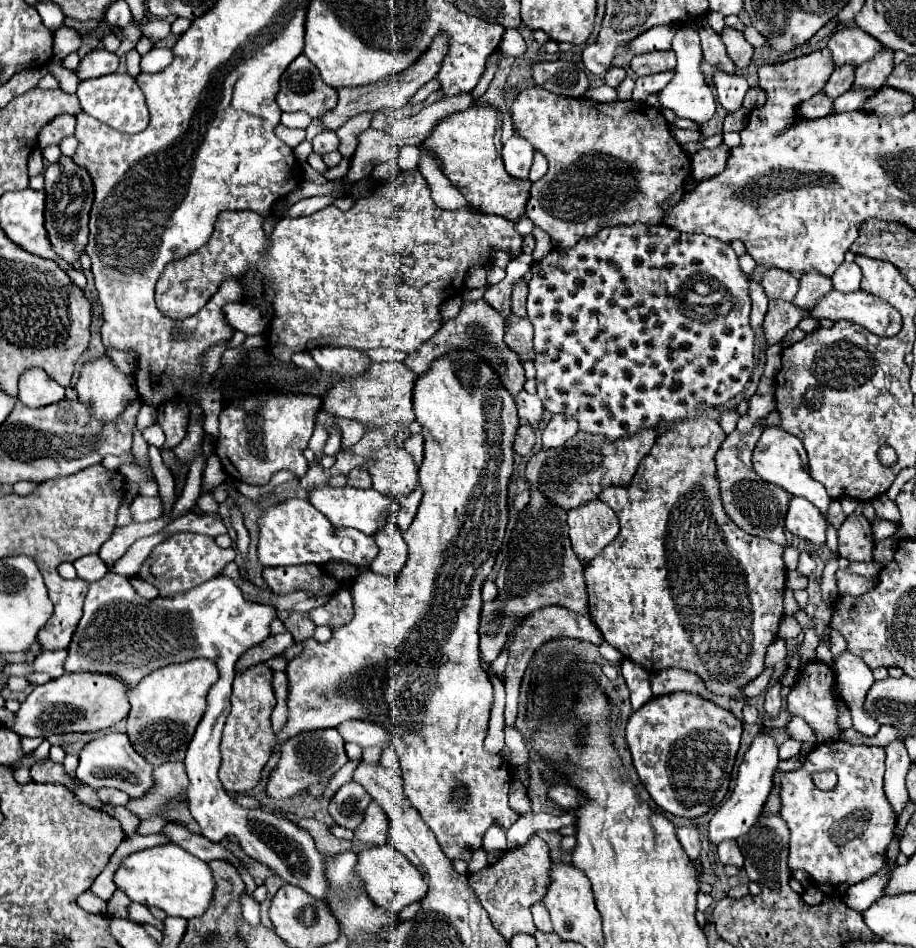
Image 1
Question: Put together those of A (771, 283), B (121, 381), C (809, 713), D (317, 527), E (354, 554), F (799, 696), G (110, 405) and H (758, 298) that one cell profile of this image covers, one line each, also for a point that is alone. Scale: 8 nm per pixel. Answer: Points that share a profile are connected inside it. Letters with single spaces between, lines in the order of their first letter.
A
B G
C F
D E
H

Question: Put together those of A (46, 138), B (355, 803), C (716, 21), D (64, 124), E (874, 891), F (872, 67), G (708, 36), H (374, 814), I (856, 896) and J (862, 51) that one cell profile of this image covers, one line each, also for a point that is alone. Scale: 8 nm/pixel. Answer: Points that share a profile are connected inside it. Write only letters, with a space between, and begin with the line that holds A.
A D
B
C
E I
F
G
H
J

